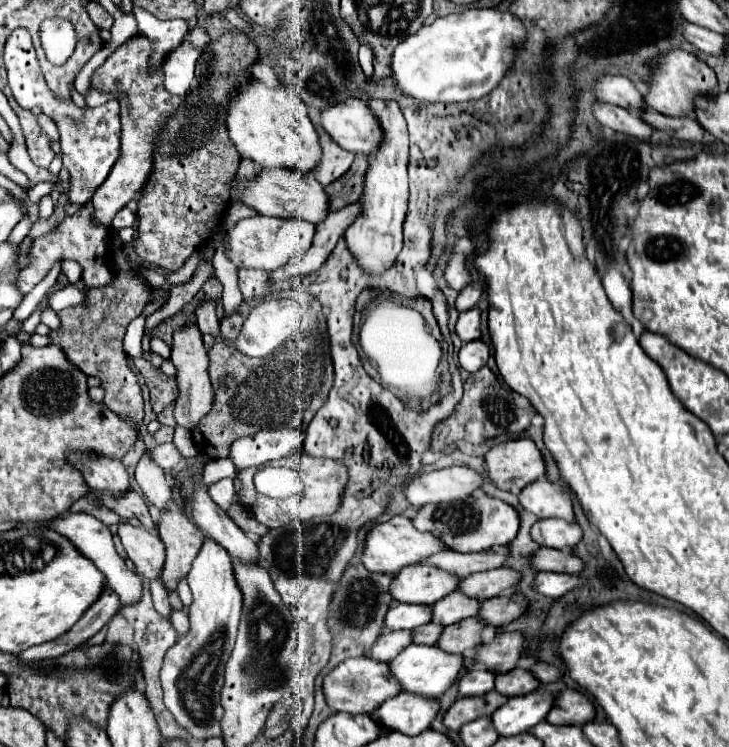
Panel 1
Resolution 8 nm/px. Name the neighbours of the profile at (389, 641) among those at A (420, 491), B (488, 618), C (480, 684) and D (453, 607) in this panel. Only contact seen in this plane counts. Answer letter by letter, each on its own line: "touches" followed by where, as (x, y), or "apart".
A: apart
B: apart
C: apart
D: apart

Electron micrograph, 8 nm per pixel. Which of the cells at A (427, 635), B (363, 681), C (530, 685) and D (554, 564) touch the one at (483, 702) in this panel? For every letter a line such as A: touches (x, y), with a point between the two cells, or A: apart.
A: apart
B: apart
C: touches (500, 693)
D: apart

